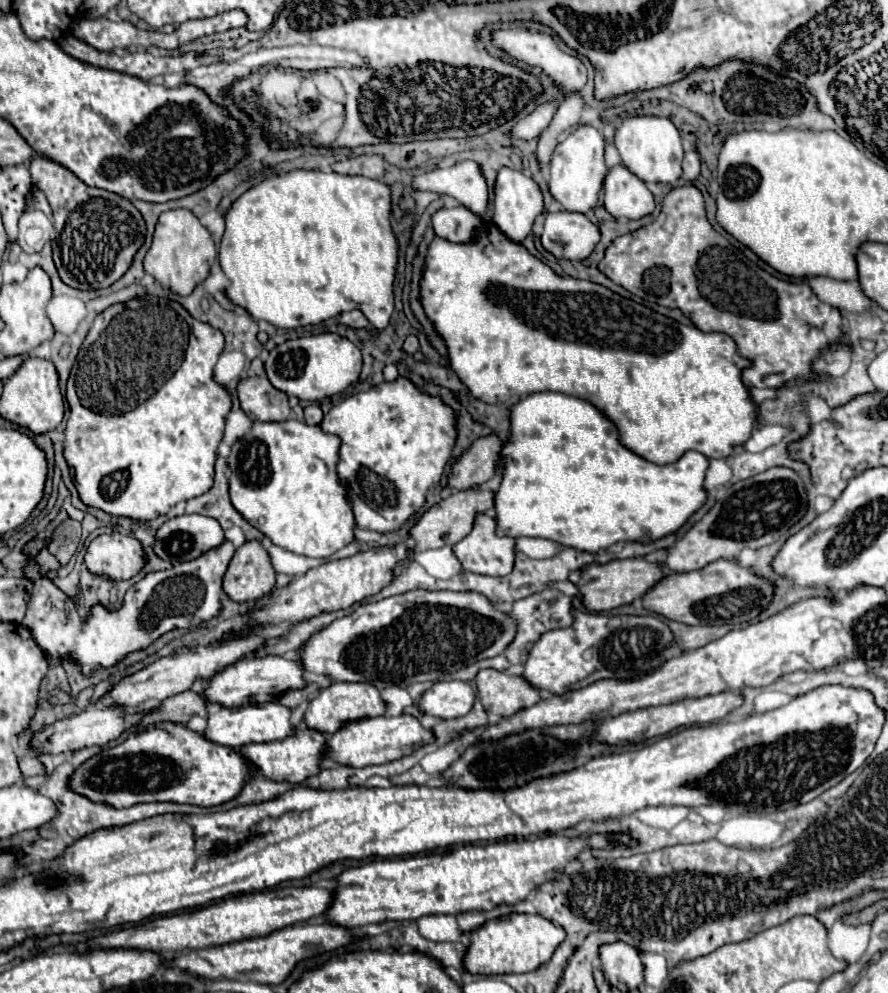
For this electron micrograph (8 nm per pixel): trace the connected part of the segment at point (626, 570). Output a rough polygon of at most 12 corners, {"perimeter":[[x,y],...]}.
{"perimeter":[[646,559],[588,565],[576,583],[590,611],[642,599],[666,567]]}

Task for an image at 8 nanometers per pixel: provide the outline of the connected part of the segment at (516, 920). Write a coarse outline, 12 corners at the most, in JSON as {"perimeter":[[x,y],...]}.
{"perimeter":[[512,913],[470,933],[480,975],[542,967],[566,939],[540,915]]}

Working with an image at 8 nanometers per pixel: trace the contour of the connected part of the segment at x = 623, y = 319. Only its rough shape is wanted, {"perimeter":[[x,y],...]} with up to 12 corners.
{"perimeter":[[484,223],[422,305],[484,403],[560,391],[658,465],[756,405],[726,333],[558,277]]}

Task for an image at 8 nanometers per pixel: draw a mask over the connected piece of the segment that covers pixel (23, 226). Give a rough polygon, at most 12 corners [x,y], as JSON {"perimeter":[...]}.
{"perimeter":[[38,209],[20,217],[18,245],[26,253],[40,251],[54,223]]}

